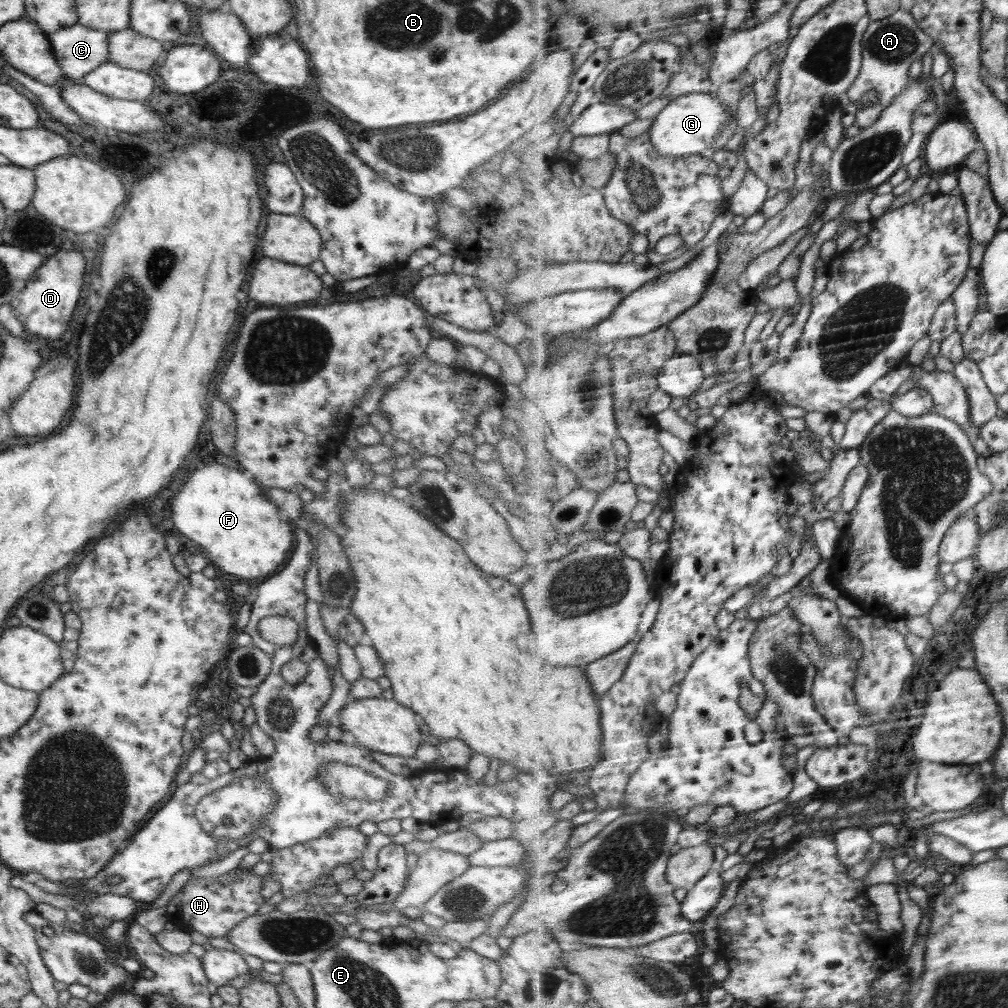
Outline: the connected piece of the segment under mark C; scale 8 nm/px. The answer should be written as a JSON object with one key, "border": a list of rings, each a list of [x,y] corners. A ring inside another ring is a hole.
{"border":[[[76,22],[72,26],[65,26],[47,34],[47,38],[61,70],[67,78],[74,81],[82,79],[97,66],[109,61],[108,34],[101,30],[94,30]]]}

